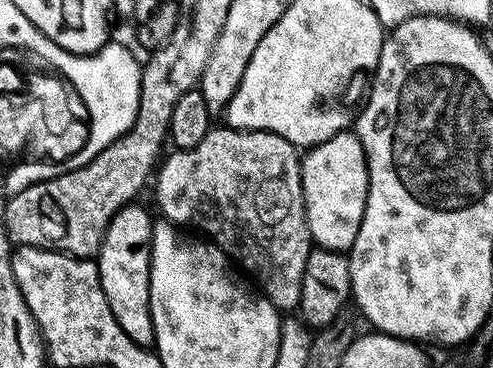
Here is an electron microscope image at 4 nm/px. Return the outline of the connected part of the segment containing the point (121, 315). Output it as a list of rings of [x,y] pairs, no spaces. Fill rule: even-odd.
[[[139,203],[127,205],[109,223],[97,254],[99,278],[113,311],[113,319],[121,323],[121,331],[133,339],[133,343],[154,346],[155,328],[151,318],[151,226],[150,217]]]

